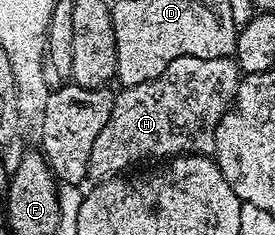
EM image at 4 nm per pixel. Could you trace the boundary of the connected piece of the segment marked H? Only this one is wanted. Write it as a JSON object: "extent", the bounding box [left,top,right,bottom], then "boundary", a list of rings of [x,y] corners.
{"extent":[89,57,241,179],"boundary":[[[182,57],[174,59],[156,78],[121,88],[120,94],[115,94],[106,127],[94,139],[89,178],[107,179],[123,174],[131,165],[151,157],[171,159],[190,153],[215,154],[216,128],[236,100],[241,76],[240,66],[232,57]]]}

